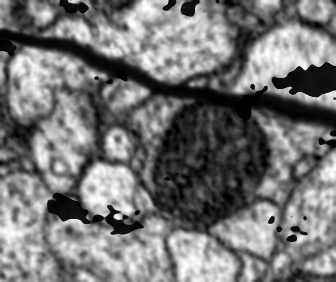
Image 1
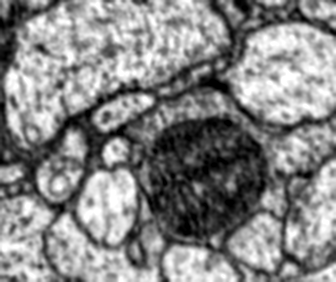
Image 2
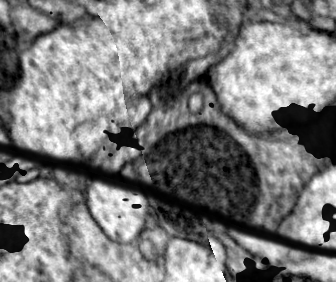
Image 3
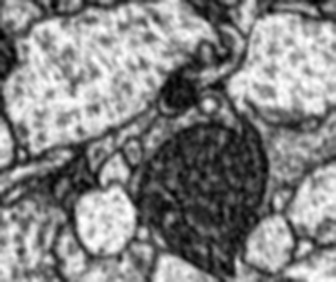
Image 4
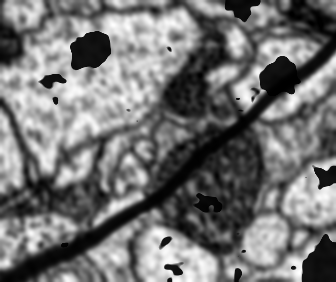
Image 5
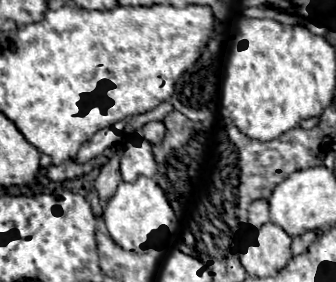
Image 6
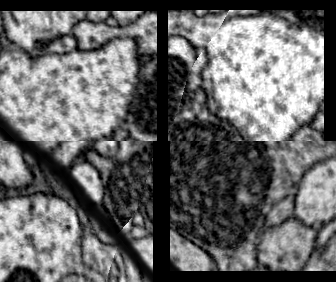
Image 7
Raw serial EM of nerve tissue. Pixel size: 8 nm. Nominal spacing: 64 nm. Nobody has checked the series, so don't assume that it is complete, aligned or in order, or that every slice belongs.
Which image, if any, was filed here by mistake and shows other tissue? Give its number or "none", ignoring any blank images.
none

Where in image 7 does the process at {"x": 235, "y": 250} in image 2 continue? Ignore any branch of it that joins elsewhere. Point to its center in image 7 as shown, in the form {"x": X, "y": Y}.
{"x": 285, "y": 248}

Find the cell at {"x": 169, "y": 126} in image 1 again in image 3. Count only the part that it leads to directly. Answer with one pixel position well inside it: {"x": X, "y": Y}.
{"x": 204, "y": 180}

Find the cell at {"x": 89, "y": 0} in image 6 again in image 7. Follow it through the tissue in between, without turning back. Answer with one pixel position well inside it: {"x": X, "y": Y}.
{"x": 63, "y": 45}

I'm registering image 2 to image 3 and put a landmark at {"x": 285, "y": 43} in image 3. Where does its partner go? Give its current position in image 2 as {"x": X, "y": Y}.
{"x": 290, "y": 44}

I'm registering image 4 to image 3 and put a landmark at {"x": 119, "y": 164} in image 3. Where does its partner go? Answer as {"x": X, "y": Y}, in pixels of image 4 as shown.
{"x": 122, "y": 141}

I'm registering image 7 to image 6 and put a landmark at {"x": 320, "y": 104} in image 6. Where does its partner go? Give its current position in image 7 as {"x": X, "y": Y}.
{"x": 316, "y": 102}

